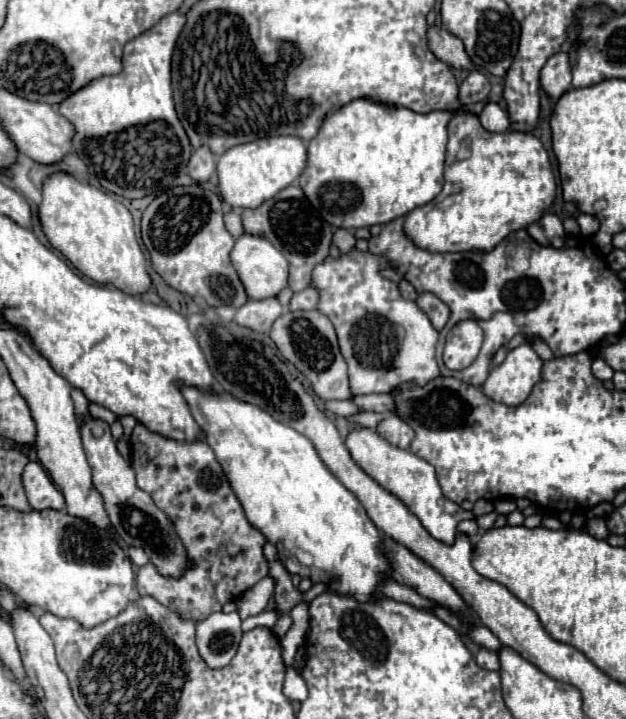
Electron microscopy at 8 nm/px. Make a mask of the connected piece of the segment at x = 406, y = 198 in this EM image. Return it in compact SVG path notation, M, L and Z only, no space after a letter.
M359 97L329 115L317 137L307 147L307 165L299 177L299 185L309 203L331 223L333 227L359 229L371 225L383 225L397 217L407 215L415 207L433 201L443 187L443 165L447 147L447 123L453 111L415 113L407 107L379 103L367 97Z

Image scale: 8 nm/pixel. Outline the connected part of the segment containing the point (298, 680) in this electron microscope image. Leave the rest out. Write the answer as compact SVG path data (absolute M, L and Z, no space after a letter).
M287 667L285 671L285 683L283 683L283 695L291 701L305 701L307 699L307 685L305 679L299 675L297 669Z

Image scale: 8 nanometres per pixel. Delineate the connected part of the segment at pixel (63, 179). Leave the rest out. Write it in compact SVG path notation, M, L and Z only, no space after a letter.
M65 171L47 175L41 195L41 229L49 243L61 251L75 265L75 269L97 283L115 285L129 295L145 293L151 287L151 279L145 269L145 257L135 239L133 217L123 203L115 201L99 187L77 181Z

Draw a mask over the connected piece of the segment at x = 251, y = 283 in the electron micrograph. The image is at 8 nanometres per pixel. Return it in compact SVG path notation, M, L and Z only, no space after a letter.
M243 233L237 241L235 247L231 249L231 263L239 275L239 279L243 279L243 287L249 295L249 299L267 299L267 297L275 297L281 289L287 287L287 269L289 263L287 259L263 237L255 237L249 233Z

